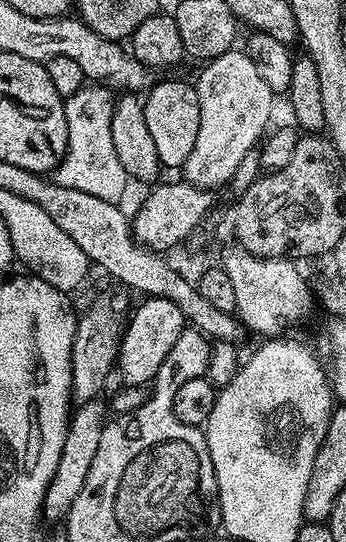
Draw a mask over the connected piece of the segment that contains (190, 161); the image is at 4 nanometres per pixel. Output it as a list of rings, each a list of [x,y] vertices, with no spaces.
[[[247,51],[227,52],[201,68],[204,69],[200,72],[200,81],[194,84],[200,99],[198,138],[194,138],[194,148],[184,162],[182,175],[195,188],[213,190],[239,170],[252,139],[272,112],[274,93],[262,74],[258,74],[258,66],[254,66]]]

